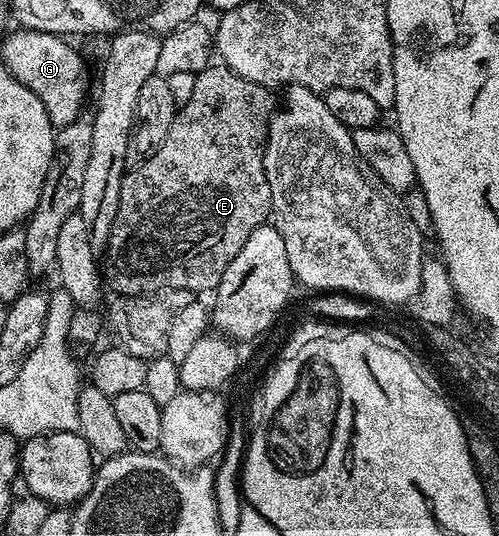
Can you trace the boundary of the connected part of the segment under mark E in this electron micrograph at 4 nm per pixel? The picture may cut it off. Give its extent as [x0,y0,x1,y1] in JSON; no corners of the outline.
[103,64,271,296]

